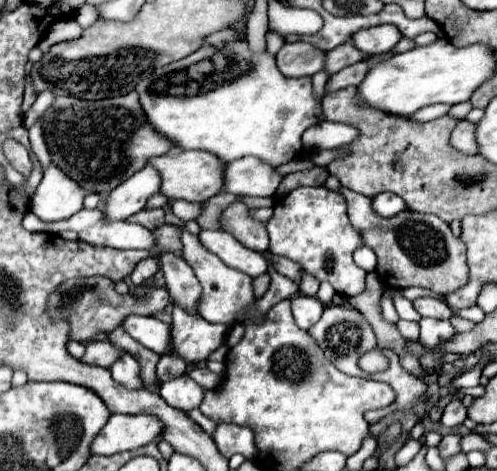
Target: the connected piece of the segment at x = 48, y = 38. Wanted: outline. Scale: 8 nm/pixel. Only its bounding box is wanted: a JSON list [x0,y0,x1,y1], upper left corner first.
[40,17,82,53]

